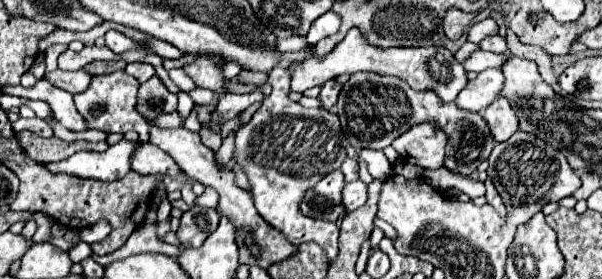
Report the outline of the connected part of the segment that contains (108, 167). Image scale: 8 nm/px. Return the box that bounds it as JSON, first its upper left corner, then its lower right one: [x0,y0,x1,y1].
[45,141,139,181]

